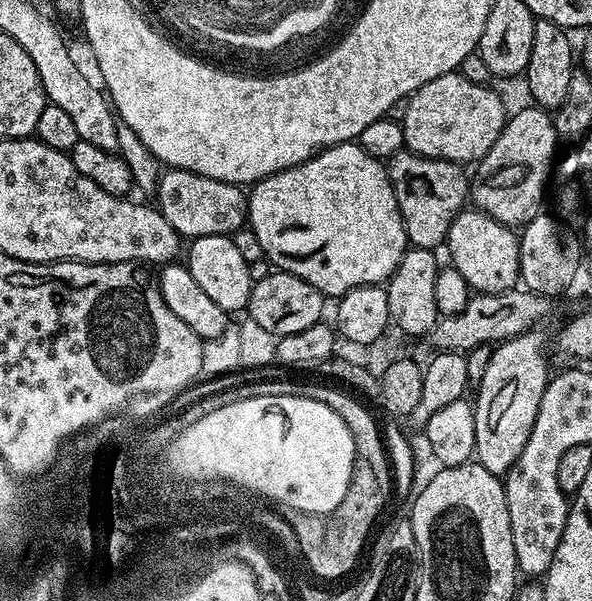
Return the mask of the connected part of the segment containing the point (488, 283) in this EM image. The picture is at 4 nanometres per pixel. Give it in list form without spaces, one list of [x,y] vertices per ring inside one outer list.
[[[476,209],[458,211],[449,225],[447,248],[448,262],[459,273],[463,273],[463,281],[474,292],[490,295],[512,291],[518,286],[520,273],[520,245],[514,228],[495,221],[490,215],[484,215]]]

